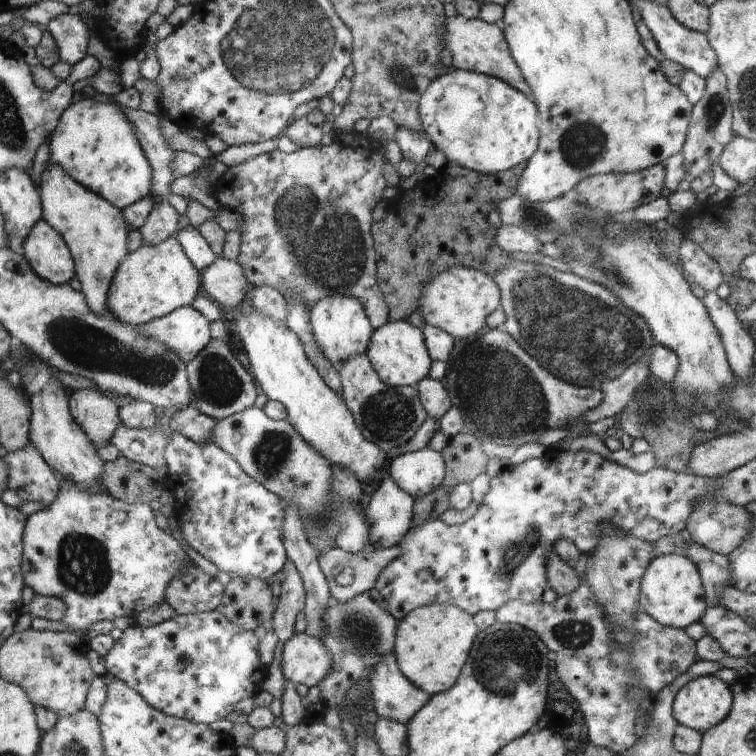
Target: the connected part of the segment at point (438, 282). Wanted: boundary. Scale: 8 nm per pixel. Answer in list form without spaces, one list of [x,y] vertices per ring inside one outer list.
[[[453,266],[438,273],[423,286],[418,312],[427,325],[441,328],[453,339],[460,340],[486,325],[486,317],[500,305],[501,296],[495,280],[484,271]]]

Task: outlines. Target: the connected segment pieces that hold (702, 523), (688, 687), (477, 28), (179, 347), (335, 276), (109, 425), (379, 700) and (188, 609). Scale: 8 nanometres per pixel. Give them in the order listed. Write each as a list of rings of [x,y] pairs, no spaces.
[[[703,501],[697,503],[692,514],[687,520],[687,529],[690,532],[691,540],[709,548],[712,552],[728,556],[740,546],[750,534],[753,515],[746,507],[739,507],[729,502]]]
[[[704,675],[689,680],[676,693],[673,717],[676,722],[705,733],[728,716],[732,703],[730,684],[716,675]]]
[[[457,14],[445,18],[443,37],[446,50],[452,54],[451,64],[456,69],[496,77],[533,100],[528,83],[512,58],[501,25],[484,22],[480,17],[469,19]]]
[[[184,306],[148,324],[138,325],[138,332],[166,344],[187,364],[211,339],[210,323],[191,306]]]
[[[348,131],[347,133],[342,133],[340,137],[336,137],[334,142],[329,146],[318,144],[318,146],[307,148],[300,147],[299,150],[292,152],[292,154],[286,154],[276,149],[273,152],[268,152],[268,154],[260,154],[260,156],[256,156],[255,158],[249,158],[245,162],[242,162],[242,164],[238,164],[238,166],[228,167],[226,174],[223,175],[226,178],[222,178],[222,182],[228,184],[228,187],[216,184],[214,197],[222,208],[226,207],[229,210],[235,211],[244,219],[242,226],[239,228],[239,232],[242,235],[242,244],[240,244],[236,261],[242,267],[247,281],[255,287],[268,285],[276,288],[283,295],[286,292],[294,294],[300,302],[304,302],[310,309],[324,296],[332,296],[332,294],[348,295],[360,301],[374,331],[379,329],[383,324],[388,323],[389,308],[378,286],[376,253],[371,231],[371,226],[374,222],[372,219],[373,208],[383,199],[382,192],[384,192],[384,188],[388,185],[383,175],[384,163],[388,162],[383,155],[383,146],[378,141],[374,141],[370,135],[364,132],[356,133]]]
[[[94,388],[68,390],[68,402],[75,422],[83,428],[94,447],[106,446],[120,422],[119,406]]]
[[[392,653],[384,655],[375,666],[368,688],[378,718],[392,719],[403,725],[408,724],[431,697],[402,674]]]
[[[197,565],[186,566],[184,572],[176,574],[166,588],[165,602],[176,611],[176,615],[198,614],[214,611],[221,606],[224,587],[217,576],[206,574]]]

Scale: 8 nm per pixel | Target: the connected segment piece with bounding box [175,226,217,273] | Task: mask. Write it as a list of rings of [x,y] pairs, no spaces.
[[[192,226],[183,228],[177,232],[175,238],[199,273],[202,273],[213,260],[216,260],[217,256],[196,228]]]

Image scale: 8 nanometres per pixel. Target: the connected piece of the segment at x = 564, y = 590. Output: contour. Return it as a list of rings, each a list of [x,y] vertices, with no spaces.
[[[556,552],[547,560],[547,583],[550,588],[558,597],[571,595],[582,584],[583,578]]]

